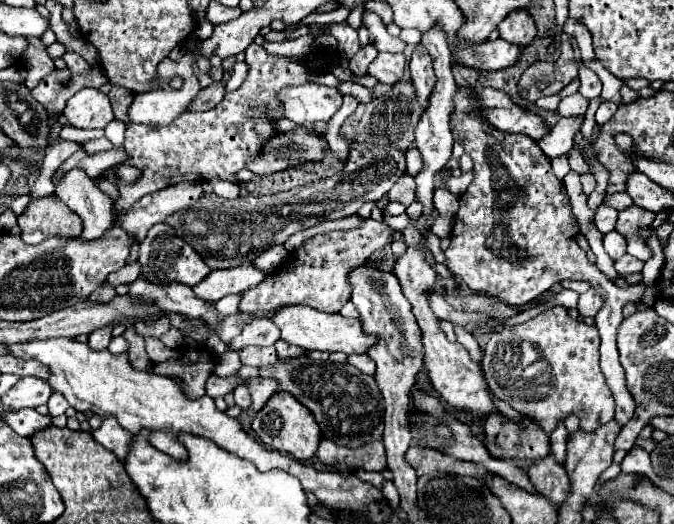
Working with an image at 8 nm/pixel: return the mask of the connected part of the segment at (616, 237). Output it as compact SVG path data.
M611 231L611 233L607 233L603 237L603 247L605 247L605 251L609 253L611 259L619 259L619 257L623 257L627 253L625 251L627 249L627 239L621 233Z

